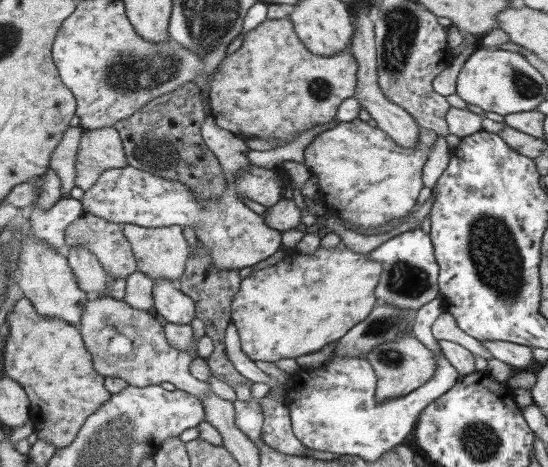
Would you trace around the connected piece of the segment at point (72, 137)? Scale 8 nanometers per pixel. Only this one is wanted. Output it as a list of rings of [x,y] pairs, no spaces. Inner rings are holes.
[[[81,126],[66,128],[62,133],[59,144],[49,155],[48,167],[53,169],[61,185],[60,198],[69,198],[69,190],[74,186],[74,161],[77,155],[77,146],[84,128]]]

